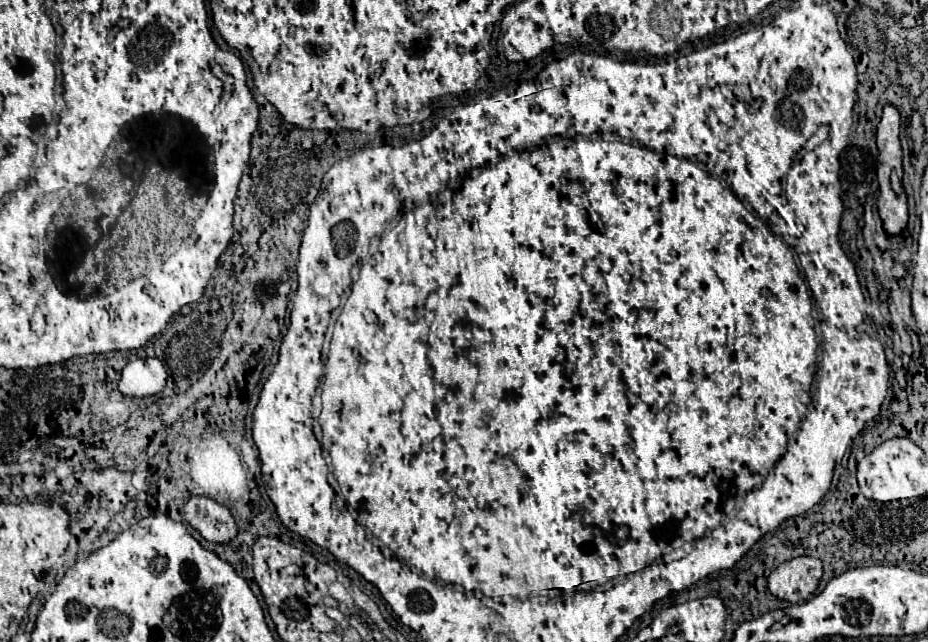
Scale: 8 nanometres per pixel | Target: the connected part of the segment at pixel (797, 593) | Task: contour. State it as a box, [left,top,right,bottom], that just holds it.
[769,556,821,604]

